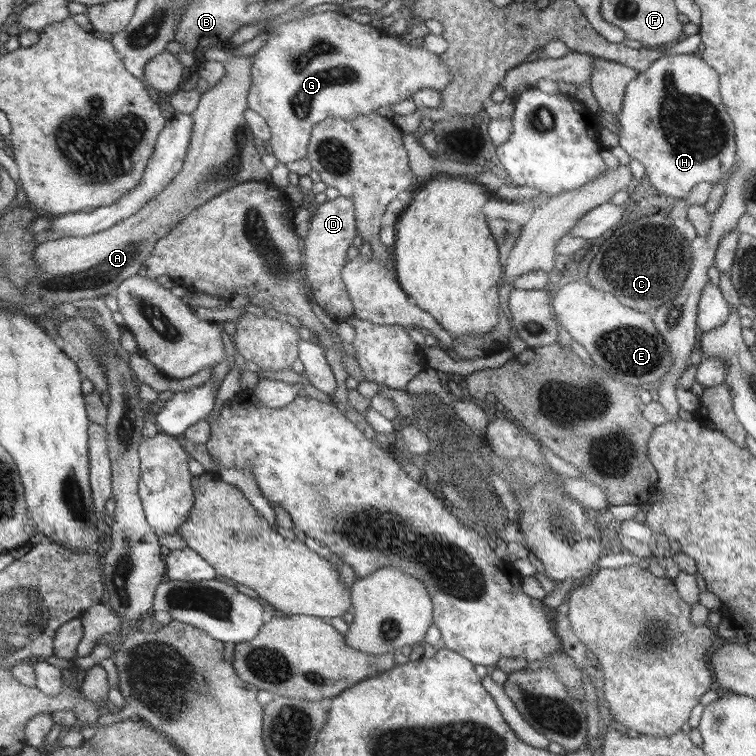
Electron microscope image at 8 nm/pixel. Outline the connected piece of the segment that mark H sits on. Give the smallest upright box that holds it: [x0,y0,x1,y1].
[617,52,736,199]

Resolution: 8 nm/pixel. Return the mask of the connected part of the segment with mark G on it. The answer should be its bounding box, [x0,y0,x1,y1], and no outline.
[247,11,451,164]

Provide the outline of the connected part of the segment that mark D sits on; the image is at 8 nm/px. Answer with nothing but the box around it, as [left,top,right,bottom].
[302,195,356,323]

